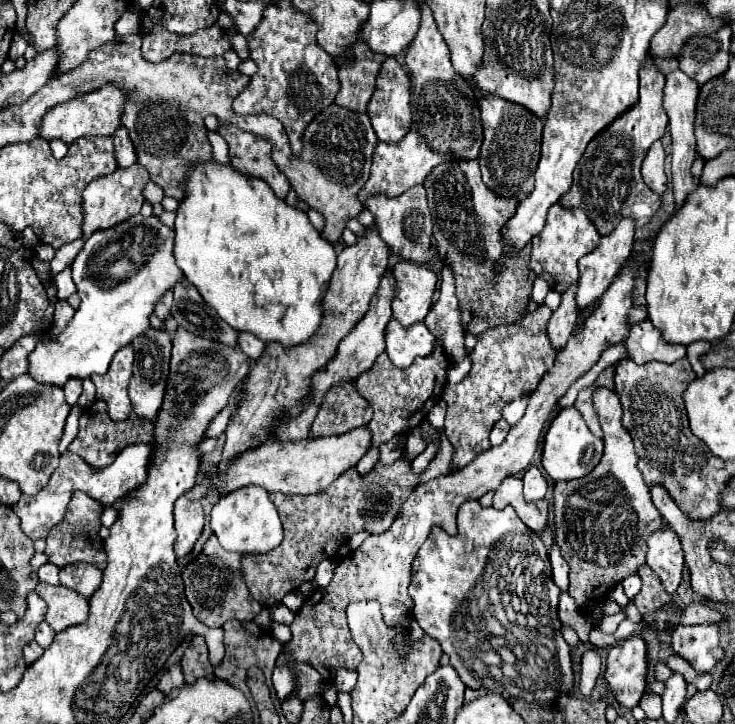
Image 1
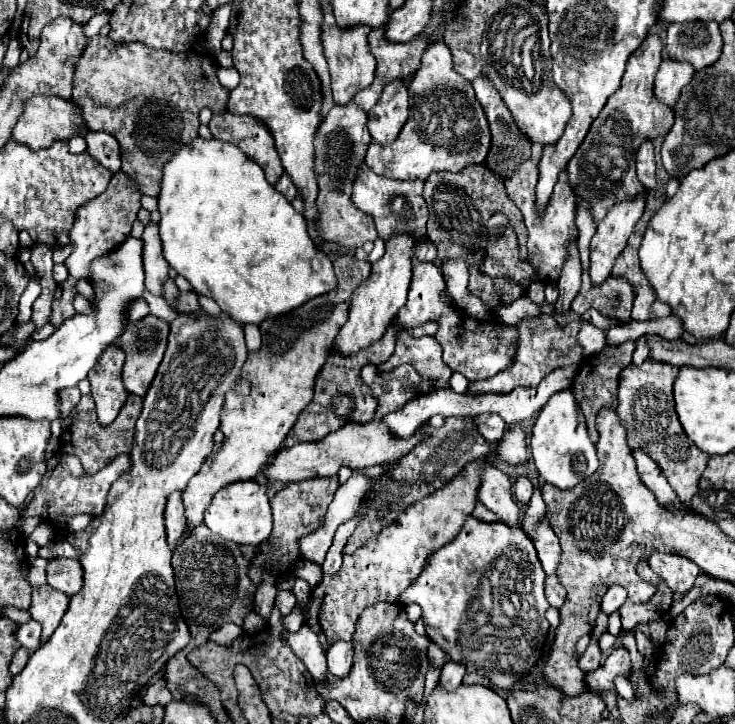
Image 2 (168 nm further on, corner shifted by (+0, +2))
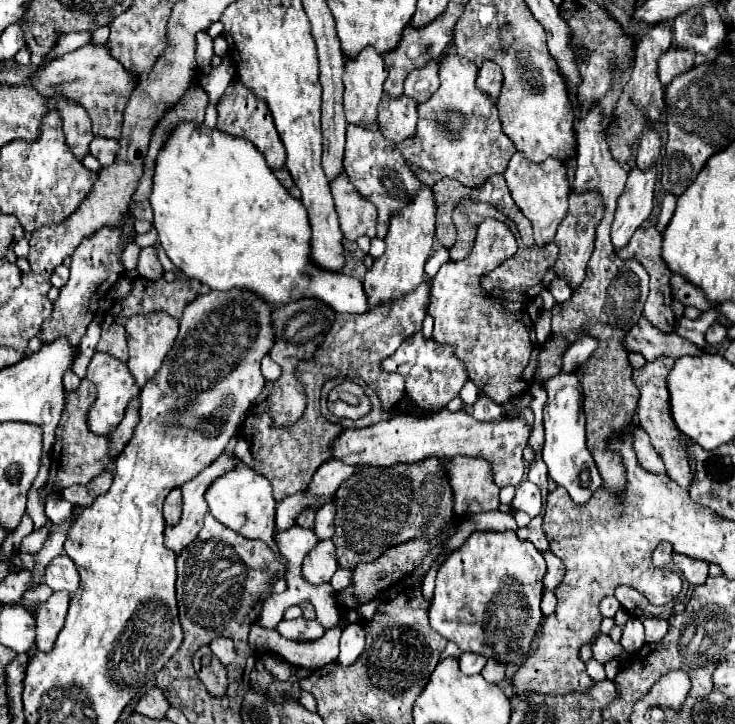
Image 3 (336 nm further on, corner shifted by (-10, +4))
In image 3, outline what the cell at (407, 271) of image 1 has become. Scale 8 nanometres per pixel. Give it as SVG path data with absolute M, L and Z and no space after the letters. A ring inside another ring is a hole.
M487 218L485 222L481 222L481 226L477 228L477 240L473 246L471 256L467 256L461 262L447 262L439 268L437 276L433 278L433 286L431 286L431 304L427 308L427 314L431 314L435 318L435 328L433 328L433 340L439 344L449 344L455 348L457 356L465 362L467 372L469 372L469 380L479 388L481 394L491 396L499 406L503 406L503 402L509 402L511 398L519 396L521 392L527 392L533 378L525 380L523 372L531 360L533 348L537 348L537 340L535 338L535 328L531 318L527 316L527 312L517 312L521 310L521 304L517 306L511 300L505 300L501 296L493 296L489 292L485 292L481 288L481 278L491 272L493 268L497 268L499 264L503 264L507 258L511 258L517 250L517 240L515 236L509 232L509 228L493 218Z

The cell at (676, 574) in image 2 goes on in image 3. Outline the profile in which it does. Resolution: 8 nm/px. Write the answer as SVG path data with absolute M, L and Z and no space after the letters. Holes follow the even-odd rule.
M673 554L673 562L679 566L679 570L689 580L691 586L701 586L707 580L707 576L709 576L707 574L707 570L709 570L707 562L699 562L699 560L687 558L683 554Z

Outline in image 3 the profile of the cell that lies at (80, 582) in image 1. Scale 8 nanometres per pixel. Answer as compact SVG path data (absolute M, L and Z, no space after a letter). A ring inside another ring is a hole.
M61 554L57 558L53 558L45 570L45 584L59 592L65 590L69 594L73 594L79 586L79 574L71 562L71 558L67 558L67 554Z

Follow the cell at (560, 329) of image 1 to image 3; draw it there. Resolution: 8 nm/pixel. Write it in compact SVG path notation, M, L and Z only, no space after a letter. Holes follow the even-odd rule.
M597 190L583 192L583 194L571 192L567 216L563 218L563 222L559 224L555 232L555 244L559 246L559 258L555 262L555 272L563 272L563 280L567 280L573 290L585 278L585 268L587 268L587 262L593 252L593 244L595 244L595 230L601 218L603 218L603 200Z

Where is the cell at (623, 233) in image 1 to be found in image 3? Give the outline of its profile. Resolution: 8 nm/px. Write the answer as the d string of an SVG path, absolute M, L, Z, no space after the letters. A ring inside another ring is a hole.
M655 166L647 170L629 170L625 192L617 200L615 218L611 224L611 242L615 248L623 248L631 234L649 218L653 208L655 176Z

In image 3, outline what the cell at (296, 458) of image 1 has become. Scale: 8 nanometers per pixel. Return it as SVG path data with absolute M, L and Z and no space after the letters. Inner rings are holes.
M441 408L439 412L433 414L425 414L425 416L413 416L413 414L401 414L395 416L391 420L385 422L377 422L373 426L367 428L353 428L353 430L343 430L341 436L335 440L333 444L333 458L345 462L345 464L353 464L353 466L393 466L393 464L413 464L413 462L421 462L425 458L437 456L437 458L451 458L451 456L477 456L483 458L491 464L491 472L493 472L493 480L499 488L503 486L519 486L523 480L523 448L527 446L531 436L531 428L527 426L525 418L521 414L505 414L499 422L479 422L475 420L471 414L467 414L465 410L457 410L457 412L449 412L447 408Z

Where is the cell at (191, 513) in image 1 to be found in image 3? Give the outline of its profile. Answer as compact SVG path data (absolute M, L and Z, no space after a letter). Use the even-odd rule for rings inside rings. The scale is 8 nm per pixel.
M173 488L169 492L169 496L165 498L165 508L163 508L163 516L165 522L177 522L179 520L179 510L181 510L181 488Z

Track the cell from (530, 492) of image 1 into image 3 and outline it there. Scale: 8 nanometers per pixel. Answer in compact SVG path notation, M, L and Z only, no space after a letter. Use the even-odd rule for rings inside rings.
M523 480L517 486L515 498L511 502L511 514L515 512L527 512L531 518L535 518L541 512L541 492L533 482Z

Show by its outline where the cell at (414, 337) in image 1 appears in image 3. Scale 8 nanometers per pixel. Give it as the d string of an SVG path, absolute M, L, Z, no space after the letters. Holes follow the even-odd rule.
M415 332L411 338L403 340L399 350L383 360L383 370L401 374L405 378L405 394L417 404L417 408L429 414L445 408L449 400L459 396L463 384L467 382L467 368L455 356L455 350L451 346L423 338L421 332Z

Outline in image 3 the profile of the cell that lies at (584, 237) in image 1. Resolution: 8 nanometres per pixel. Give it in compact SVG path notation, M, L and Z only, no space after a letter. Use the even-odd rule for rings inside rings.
M515 152L509 160L507 170L503 172L503 178L507 182L507 188L511 192L511 198L517 204L517 208L525 214L525 218L529 218L529 222L533 226L535 244L545 246L545 244L553 242L555 230L557 230L559 222L563 220L563 214L567 212L567 198L571 192L567 174L565 174L565 164L555 158L547 158L541 164L531 164L519 152Z

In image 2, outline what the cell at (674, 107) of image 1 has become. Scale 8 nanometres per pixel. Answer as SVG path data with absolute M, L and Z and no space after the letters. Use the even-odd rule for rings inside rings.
M663 60L655 76L655 96L659 102L675 110L675 104L681 98L681 90L693 80L693 66L675 60Z

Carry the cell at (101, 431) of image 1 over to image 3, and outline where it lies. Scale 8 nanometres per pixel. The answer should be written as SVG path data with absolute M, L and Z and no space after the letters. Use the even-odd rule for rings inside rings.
M81 380L81 384L73 392L65 392L65 408L55 430L55 444L51 454L51 478L47 482L47 494L55 494L73 484L89 484L95 476L113 464L113 458L107 458L107 436L99 438L87 430L87 410L95 400L95 386L91 382Z

